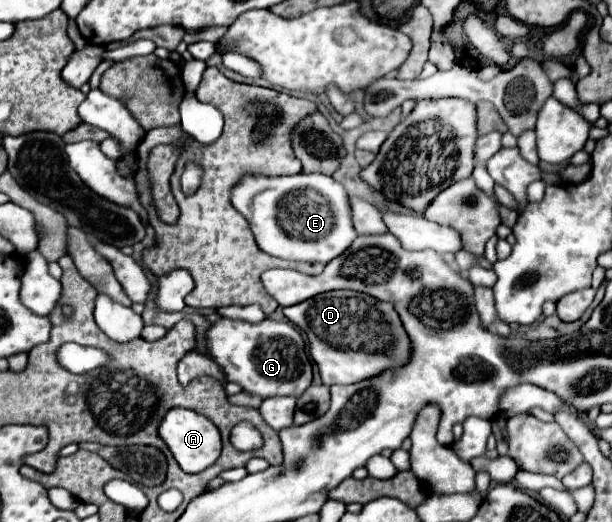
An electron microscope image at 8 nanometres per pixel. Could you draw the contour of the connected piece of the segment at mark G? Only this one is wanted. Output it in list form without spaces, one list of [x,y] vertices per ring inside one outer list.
[[[222,317],[206,331],[206,353],[220,367],[226,383],[238,383],[242,391],[258,395],[260,399],[278,397],[278,395],[300,397],[312,383],[312,365],[306,357],[302,335],[288,321],[272,321],[266,317],[260,323],[248,323],[240,319]]]

